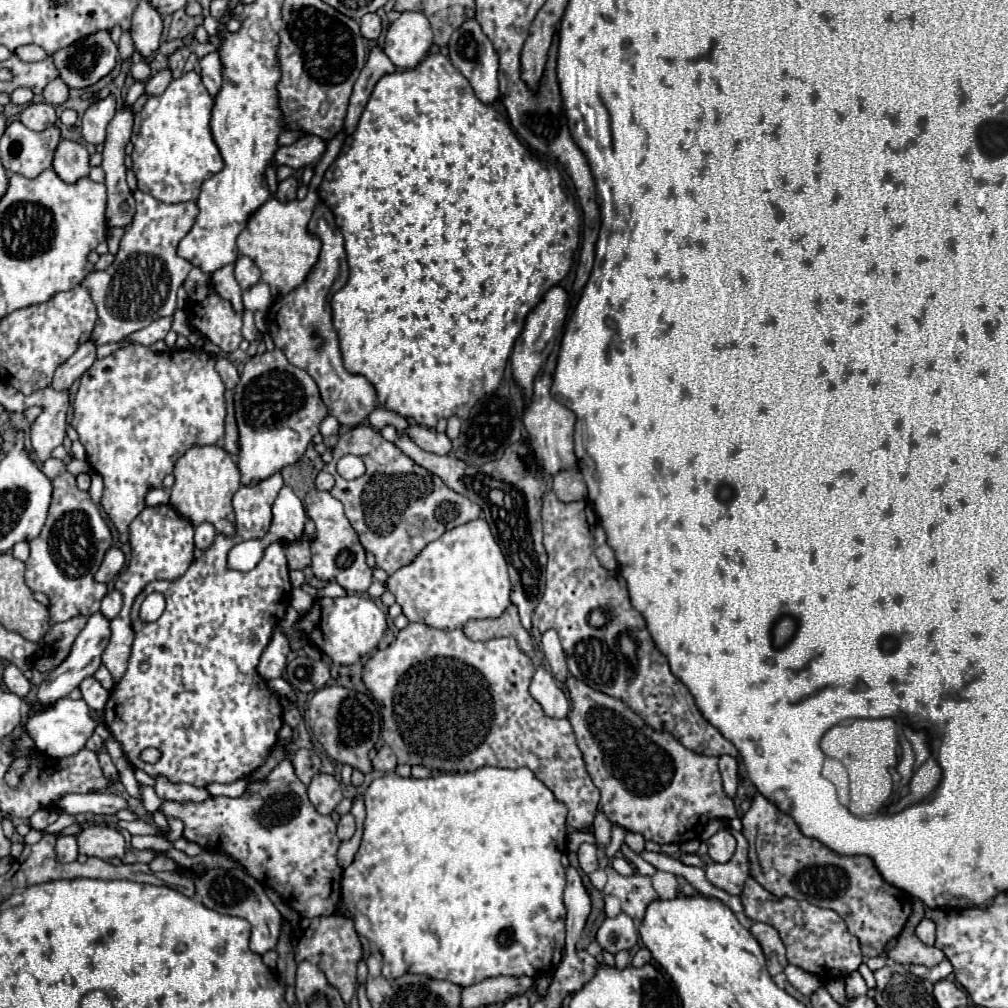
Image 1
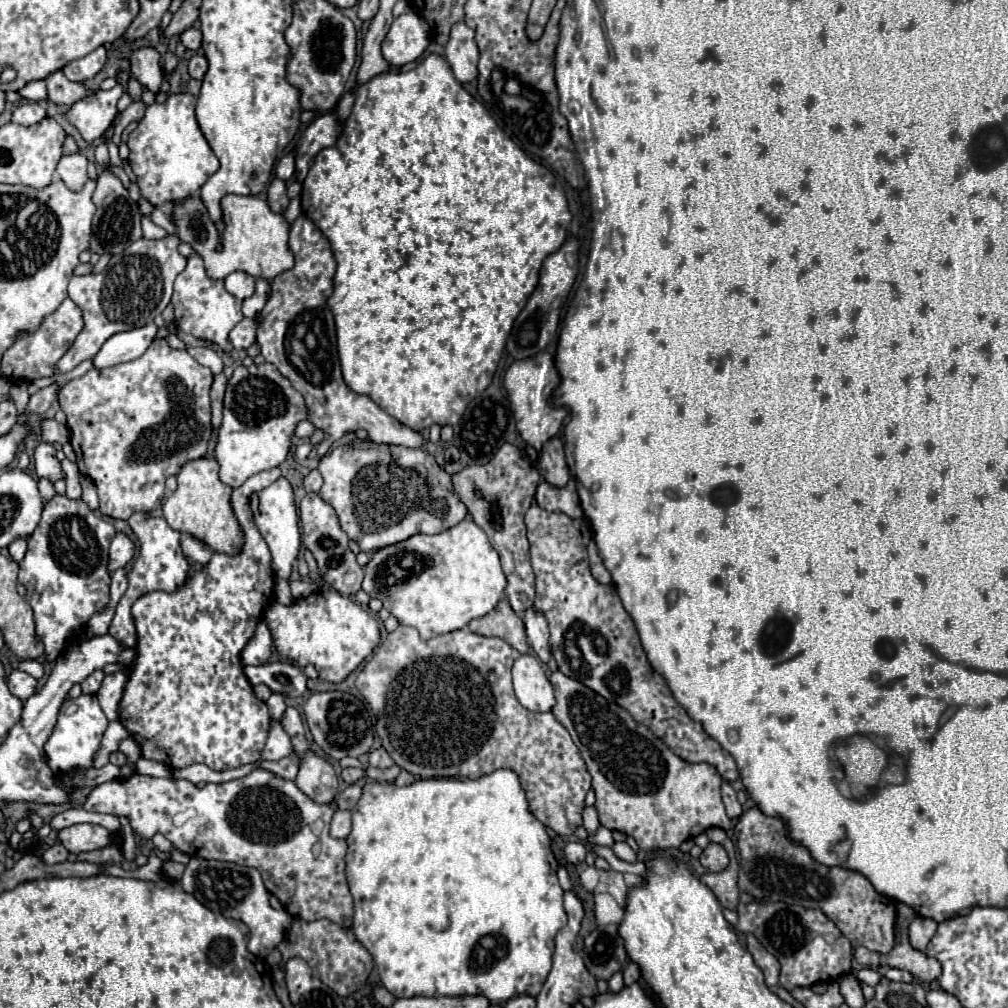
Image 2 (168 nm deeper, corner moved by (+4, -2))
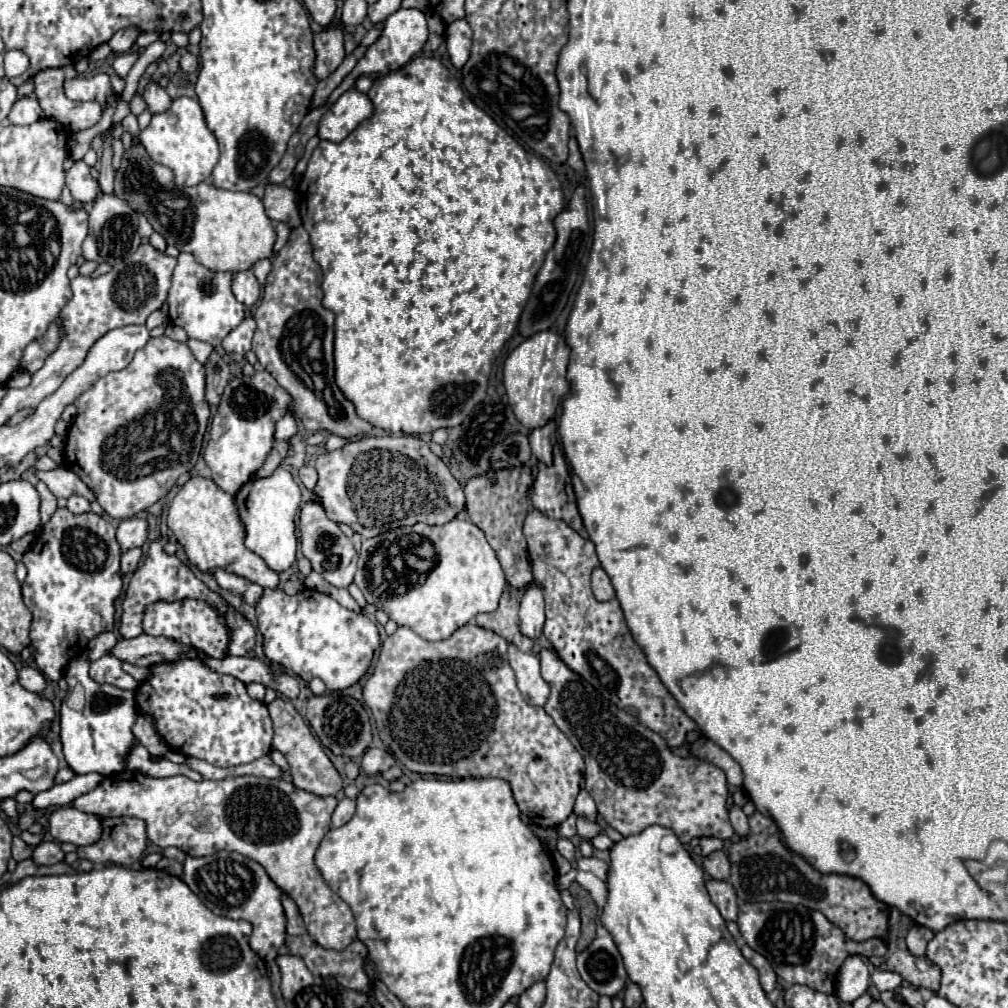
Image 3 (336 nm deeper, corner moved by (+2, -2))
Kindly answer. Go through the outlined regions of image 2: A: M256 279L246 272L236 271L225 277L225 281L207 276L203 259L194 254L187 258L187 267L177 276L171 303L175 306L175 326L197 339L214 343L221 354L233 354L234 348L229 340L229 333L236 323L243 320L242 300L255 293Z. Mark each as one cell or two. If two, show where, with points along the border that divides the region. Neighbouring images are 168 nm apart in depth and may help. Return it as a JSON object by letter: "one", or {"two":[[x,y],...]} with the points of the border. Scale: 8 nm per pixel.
{"A":{"two":[[224,281],[224,287],[241,301]]}}

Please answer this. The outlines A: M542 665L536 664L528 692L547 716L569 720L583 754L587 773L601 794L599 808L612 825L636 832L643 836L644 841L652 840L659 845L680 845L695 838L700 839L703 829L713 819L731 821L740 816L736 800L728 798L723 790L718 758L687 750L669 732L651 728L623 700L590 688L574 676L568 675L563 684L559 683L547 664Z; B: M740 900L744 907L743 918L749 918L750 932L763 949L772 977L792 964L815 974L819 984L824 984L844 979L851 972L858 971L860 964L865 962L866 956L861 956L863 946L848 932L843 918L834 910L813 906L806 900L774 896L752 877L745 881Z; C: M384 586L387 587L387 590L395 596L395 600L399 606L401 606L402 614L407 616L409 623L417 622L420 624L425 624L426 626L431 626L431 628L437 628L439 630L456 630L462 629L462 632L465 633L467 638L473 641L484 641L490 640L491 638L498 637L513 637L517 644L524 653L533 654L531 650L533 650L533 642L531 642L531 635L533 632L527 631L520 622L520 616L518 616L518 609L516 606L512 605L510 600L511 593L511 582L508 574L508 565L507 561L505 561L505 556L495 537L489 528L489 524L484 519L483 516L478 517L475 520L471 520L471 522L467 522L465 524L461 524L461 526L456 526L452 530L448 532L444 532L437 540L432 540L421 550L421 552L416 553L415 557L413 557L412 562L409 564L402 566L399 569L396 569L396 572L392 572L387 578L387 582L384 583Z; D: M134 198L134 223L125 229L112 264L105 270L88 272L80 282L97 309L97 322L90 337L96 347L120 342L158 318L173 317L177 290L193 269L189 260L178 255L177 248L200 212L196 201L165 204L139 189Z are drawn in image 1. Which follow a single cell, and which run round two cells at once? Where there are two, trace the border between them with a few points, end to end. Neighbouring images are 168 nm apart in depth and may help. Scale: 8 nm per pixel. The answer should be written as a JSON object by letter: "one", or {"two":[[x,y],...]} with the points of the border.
{"A":{"two":[[563,684],[562,687],[569,700],[569,710],[566,717]]},"B":{"two":[[750,922],[762,921],[768,923],[774,929],[785,948],[785,956],[788,963]]},"C":{"two":[[511,605],[498,616],[470,619],[462,629]]},"D":"one"}

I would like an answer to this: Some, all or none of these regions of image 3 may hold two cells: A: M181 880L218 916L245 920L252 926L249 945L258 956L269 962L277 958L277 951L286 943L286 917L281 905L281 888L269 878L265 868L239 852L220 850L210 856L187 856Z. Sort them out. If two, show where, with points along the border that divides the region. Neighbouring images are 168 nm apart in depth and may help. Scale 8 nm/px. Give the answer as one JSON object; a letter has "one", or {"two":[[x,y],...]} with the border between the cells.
{"A":"one"}

